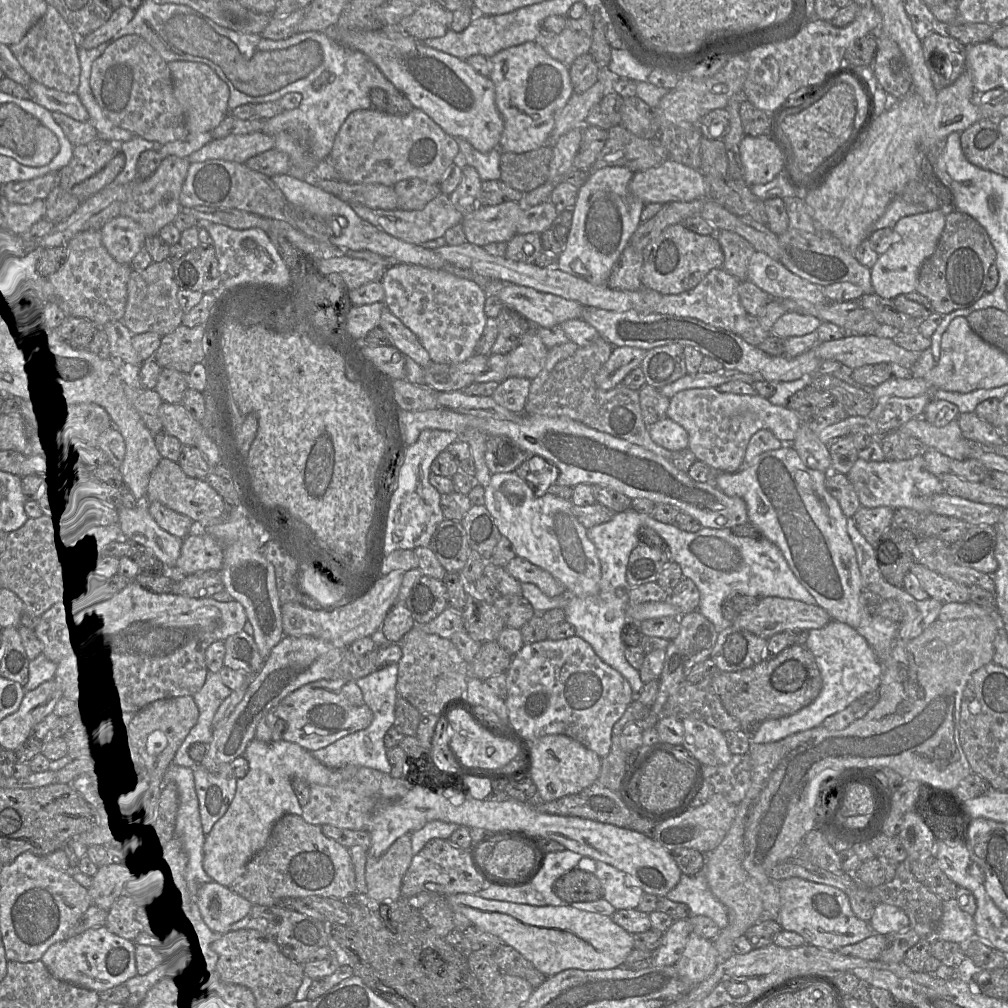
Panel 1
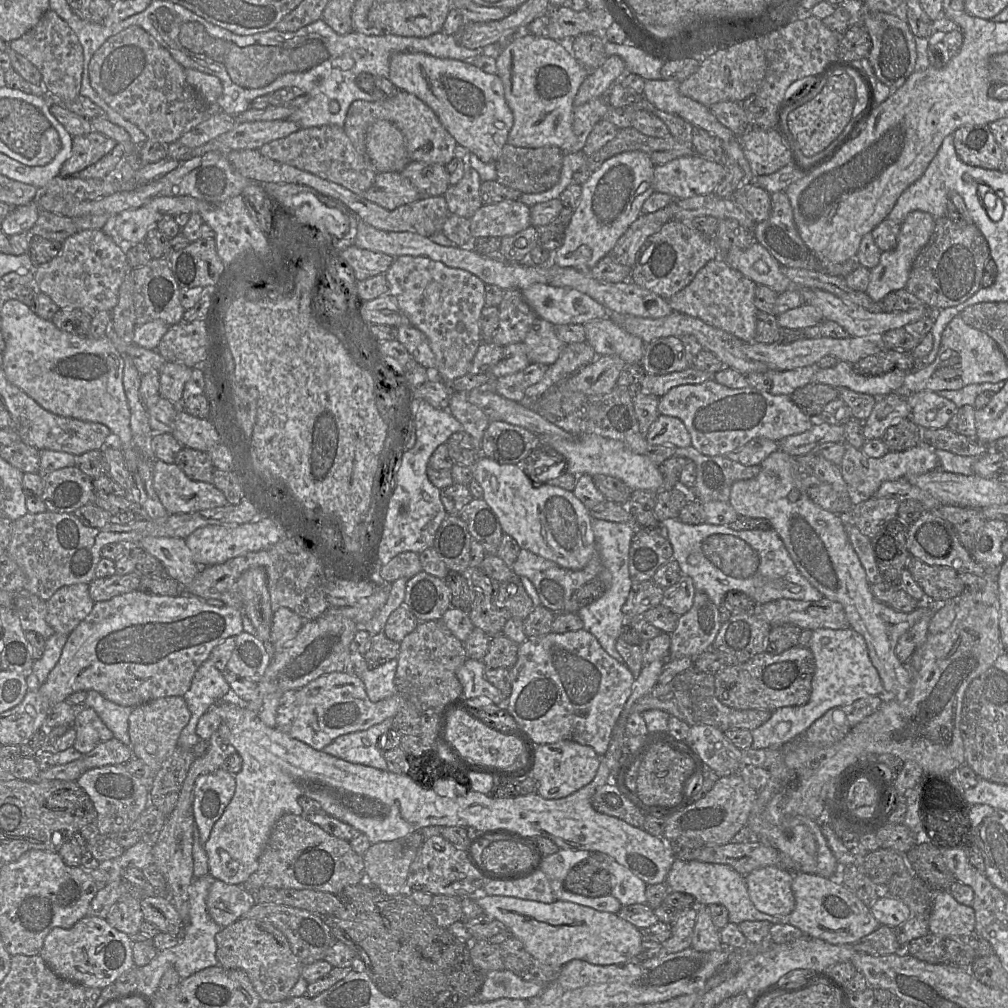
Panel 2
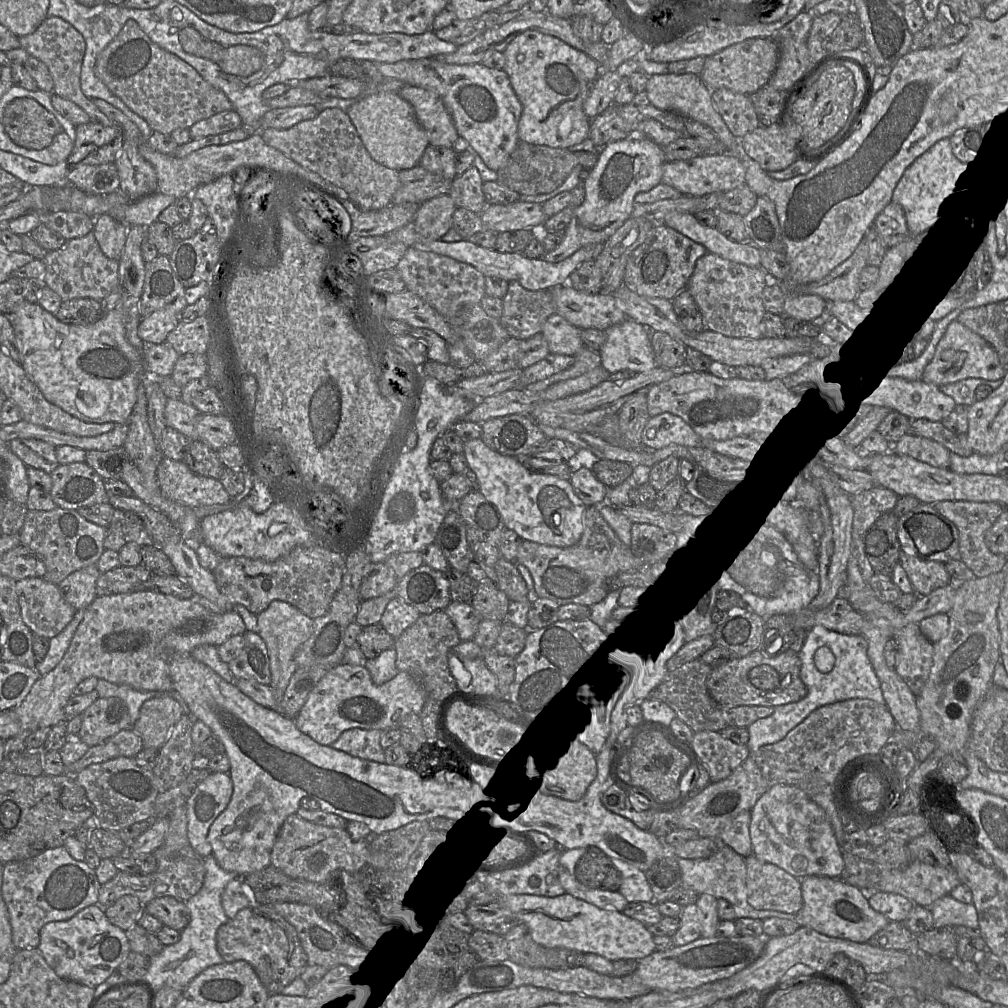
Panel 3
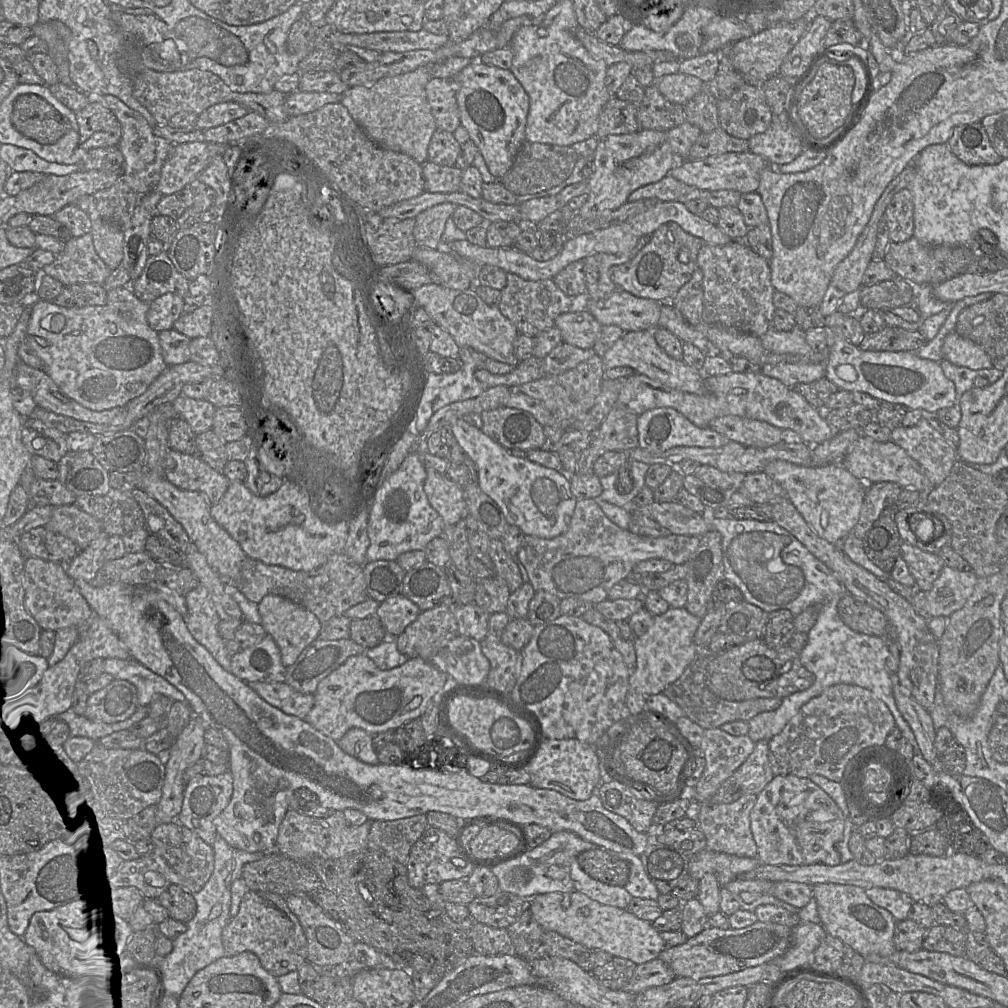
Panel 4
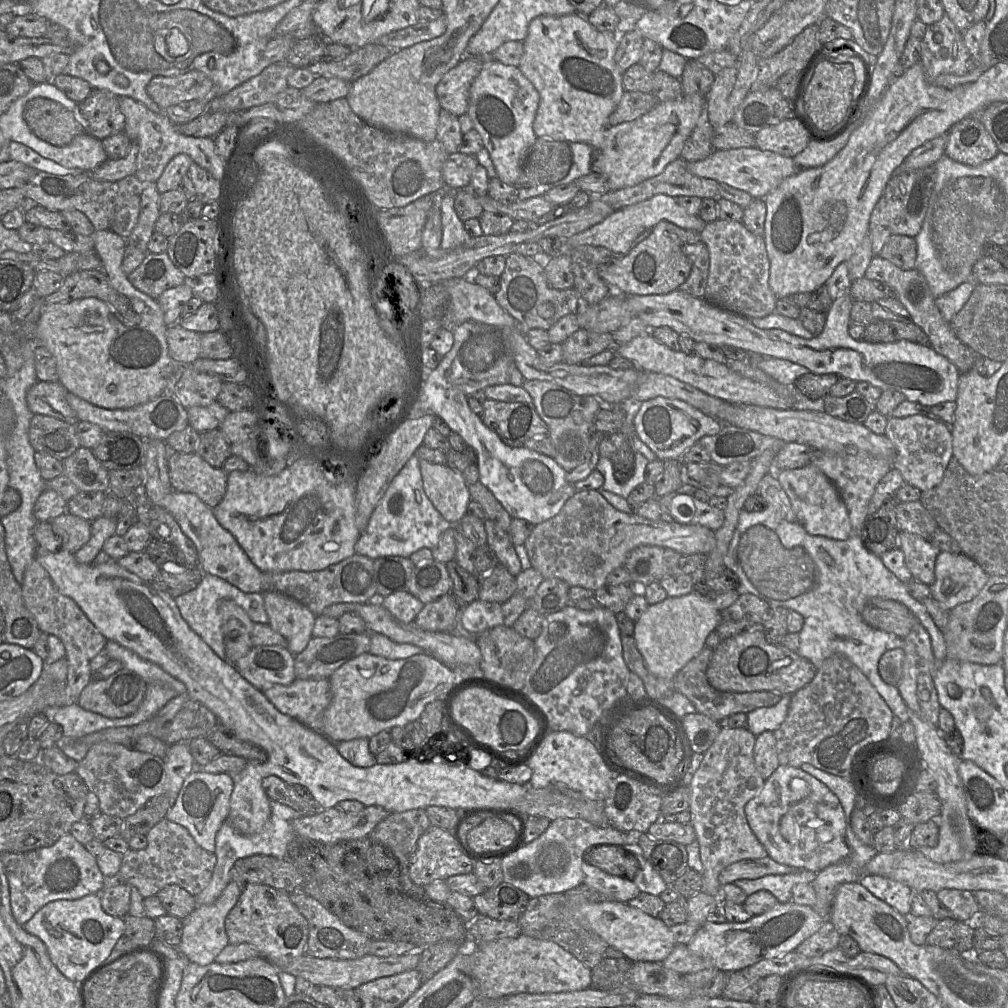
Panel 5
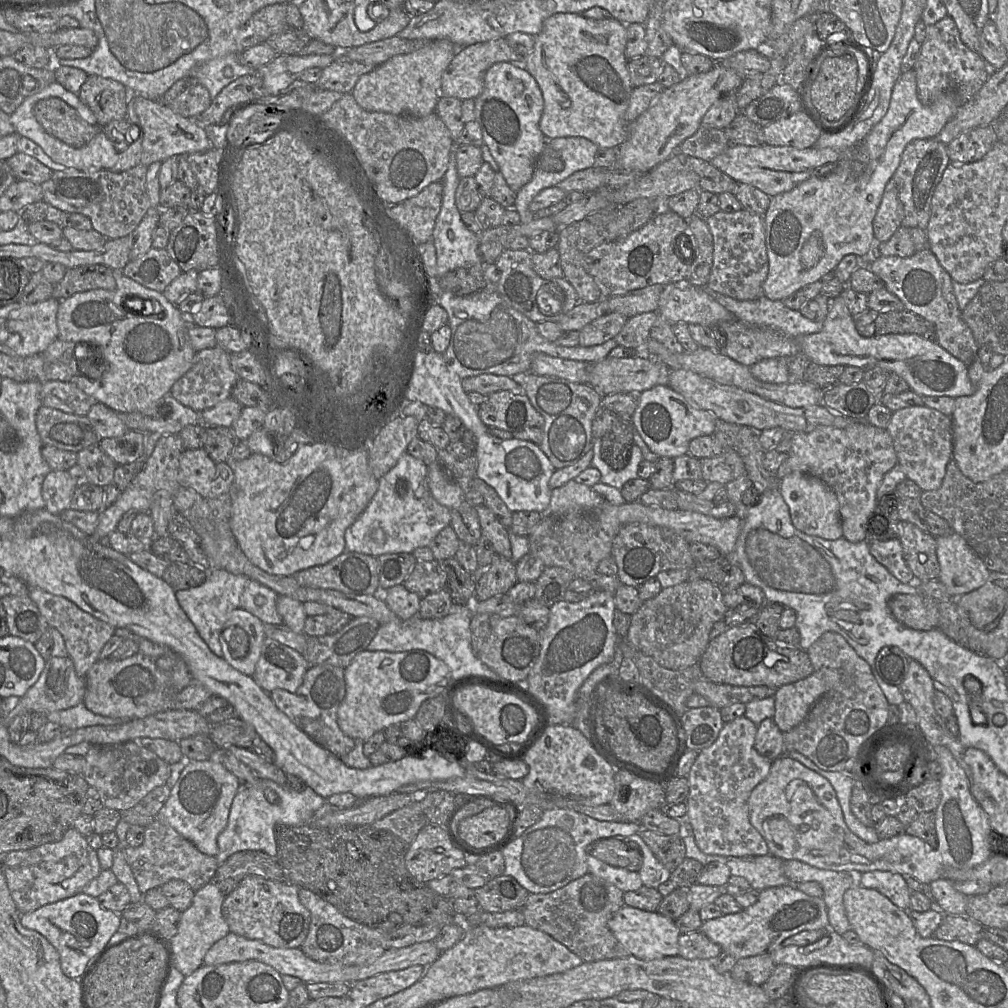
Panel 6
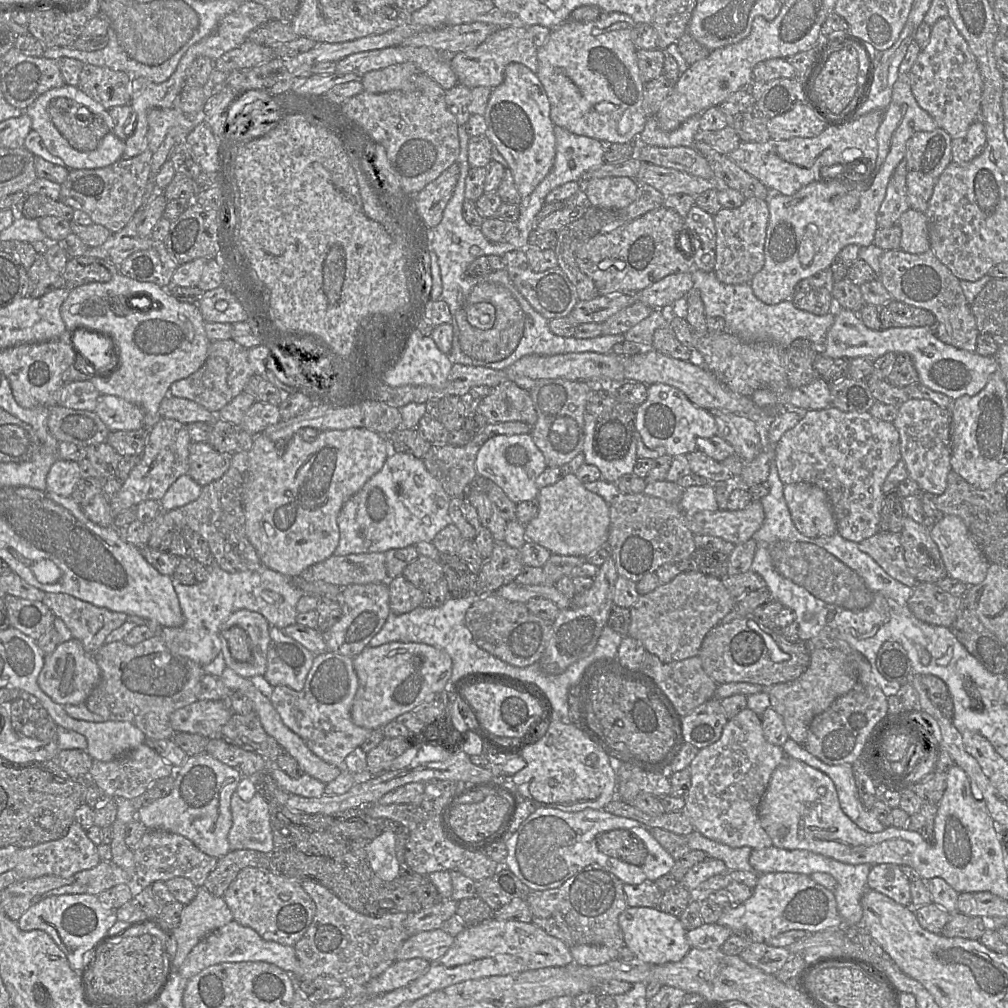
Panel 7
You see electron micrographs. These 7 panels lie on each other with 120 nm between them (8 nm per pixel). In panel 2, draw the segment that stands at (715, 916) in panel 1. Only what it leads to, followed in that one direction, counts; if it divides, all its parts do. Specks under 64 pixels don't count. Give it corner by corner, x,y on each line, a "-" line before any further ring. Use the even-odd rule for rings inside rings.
675,859
665,880
670,890
682,892
694,897
698,906
719,904
728,911
728,921
739,925
743,921
769,921
788,923
788,916
772,916
759,911
749,898
745,877
731,866
720,863
708,863
698,860
684,861

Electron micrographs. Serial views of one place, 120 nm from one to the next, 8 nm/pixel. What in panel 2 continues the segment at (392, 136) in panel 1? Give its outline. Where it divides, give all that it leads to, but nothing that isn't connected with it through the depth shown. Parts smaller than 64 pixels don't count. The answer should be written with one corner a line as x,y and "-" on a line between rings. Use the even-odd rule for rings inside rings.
403,90
390,98
377,101
356,100
351,103
343,129
361,156
368,156
365,136
368,127
376,121
387,120
402,133
410,161
422,161
446,166
453,158
457,146
455,139
447,132
433,110
414,94

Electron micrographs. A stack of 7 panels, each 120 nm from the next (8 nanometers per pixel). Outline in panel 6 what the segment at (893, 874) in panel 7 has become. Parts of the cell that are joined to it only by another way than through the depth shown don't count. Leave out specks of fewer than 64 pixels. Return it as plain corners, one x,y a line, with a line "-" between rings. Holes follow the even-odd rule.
868,871
858,875
857,883
865,888
877,890
900,909
910,910
910,889
901,874

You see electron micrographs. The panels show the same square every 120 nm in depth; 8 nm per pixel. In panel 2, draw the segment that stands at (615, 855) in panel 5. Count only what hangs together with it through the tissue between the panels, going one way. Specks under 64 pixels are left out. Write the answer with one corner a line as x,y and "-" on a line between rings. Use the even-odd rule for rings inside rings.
584,859
567,873
563,887
574,894
595,898
611,894
609,872
598,862

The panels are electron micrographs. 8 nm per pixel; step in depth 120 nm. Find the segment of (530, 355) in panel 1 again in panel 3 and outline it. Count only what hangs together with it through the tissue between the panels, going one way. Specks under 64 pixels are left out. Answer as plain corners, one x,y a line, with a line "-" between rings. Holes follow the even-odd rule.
553,314
545,321
541,333
551,354
574,357
584,347
581,331
559,314

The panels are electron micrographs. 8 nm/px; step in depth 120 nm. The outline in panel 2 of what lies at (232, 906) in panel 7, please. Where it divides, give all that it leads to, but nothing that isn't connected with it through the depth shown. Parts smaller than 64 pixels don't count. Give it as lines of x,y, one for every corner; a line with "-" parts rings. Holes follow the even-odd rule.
240,918
215,935
218,965
243,970
262,1001
277,1002
289,997
304,966
292,952
286,937
268,922

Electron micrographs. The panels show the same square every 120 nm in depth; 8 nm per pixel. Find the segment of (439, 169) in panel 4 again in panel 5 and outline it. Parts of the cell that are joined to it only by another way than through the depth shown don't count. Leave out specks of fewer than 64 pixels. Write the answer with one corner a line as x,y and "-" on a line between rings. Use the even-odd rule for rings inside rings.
461,152
448,155
442,167
442,176
448,190
469,188
474,170
479,165
476,156

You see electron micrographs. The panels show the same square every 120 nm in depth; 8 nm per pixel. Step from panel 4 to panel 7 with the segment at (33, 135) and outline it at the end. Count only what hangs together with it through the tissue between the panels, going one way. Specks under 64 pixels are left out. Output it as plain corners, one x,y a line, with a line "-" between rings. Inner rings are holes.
53,99
47,111
53,127
78,151
95,150
110,132
106,121
99,114
72,99

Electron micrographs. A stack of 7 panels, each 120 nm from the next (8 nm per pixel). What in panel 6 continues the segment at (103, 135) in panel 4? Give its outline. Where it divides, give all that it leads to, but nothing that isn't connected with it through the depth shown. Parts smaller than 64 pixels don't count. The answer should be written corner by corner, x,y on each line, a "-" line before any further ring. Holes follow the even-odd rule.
88,75
78,96
82,103
94,113
100,128
114,120
127,118
127,105
131,93
118,81

